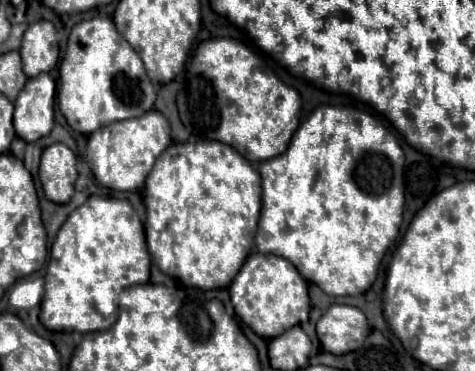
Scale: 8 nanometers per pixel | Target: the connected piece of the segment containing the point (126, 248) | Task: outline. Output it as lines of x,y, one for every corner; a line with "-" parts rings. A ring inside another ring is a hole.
92,195
84,205
74,209
60,227
46,271
44,299
40,309
40,321
52,331
100,331
112,327
118,319
118,295
132,285
146,283
150,277
150,255
146,249
144,227
126,199

